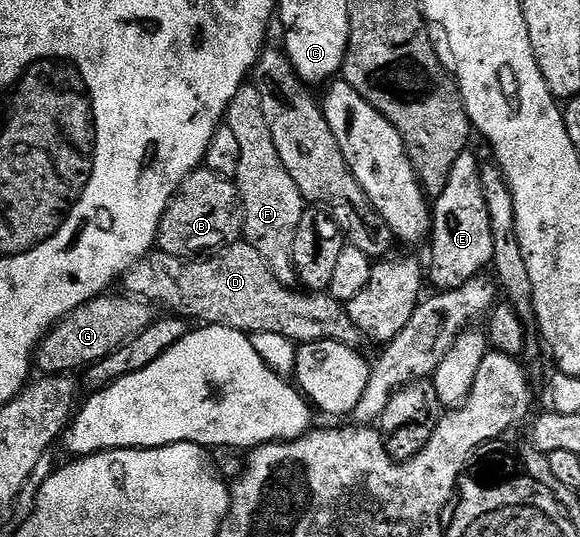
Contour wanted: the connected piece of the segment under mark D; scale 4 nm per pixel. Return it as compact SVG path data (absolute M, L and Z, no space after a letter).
M245 241L232 243L230 247L210 257L200 258L198 261L173 257L169 253L156 250L146 255L132 271L127 272L126 283L125 291L128 296L142 299L160 308L168 307L171 310L168 312L188 321L200 319L198 322L203 325L228 327L251 335L281 333L281 337L290 339L296 345L331 339L333 342L341 342L349 347L360 346L359 330L357 325L353 325L344 304L339 303L329 293L308 293L306 290L287 287L281 281L277 281L273 269L267 264L267 259L261 257L261 253L257 253L257 249L253 249Z

